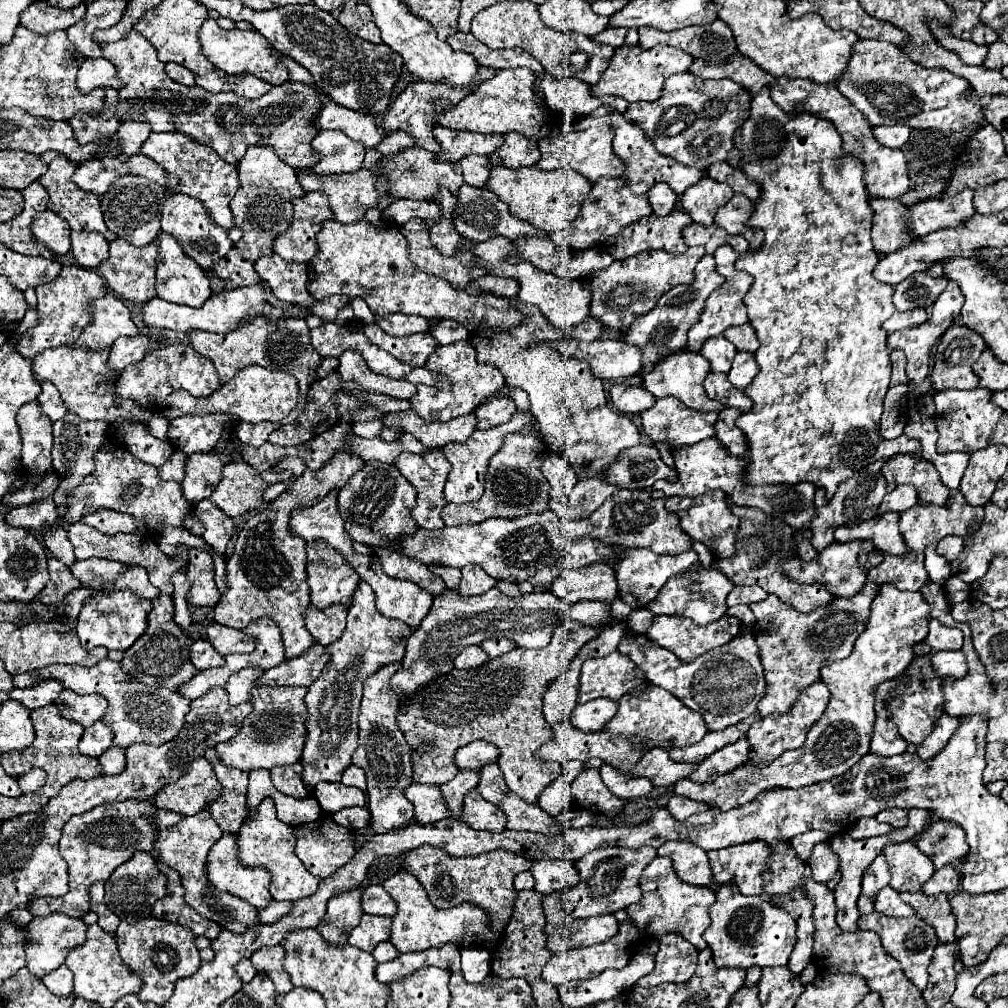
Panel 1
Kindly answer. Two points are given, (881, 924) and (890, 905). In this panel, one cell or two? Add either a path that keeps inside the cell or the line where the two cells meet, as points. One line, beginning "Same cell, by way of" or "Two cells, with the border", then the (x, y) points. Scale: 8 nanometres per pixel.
Two cells, with the border (875, 911), (883, 913), (883, 915), (888, 915), (889, 917), (896, 918), (907, 918), (912, 917), (914, 914), (916, 914)

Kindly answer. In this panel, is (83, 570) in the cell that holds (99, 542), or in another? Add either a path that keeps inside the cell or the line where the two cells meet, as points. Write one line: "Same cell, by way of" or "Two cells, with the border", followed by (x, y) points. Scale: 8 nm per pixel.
Two cells, with the border (76, 560), (101, 558), (118, 561), (125, 565), (144, 567), (147, 570), (149, 581), (160, 592)

